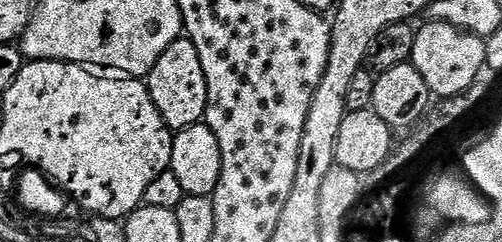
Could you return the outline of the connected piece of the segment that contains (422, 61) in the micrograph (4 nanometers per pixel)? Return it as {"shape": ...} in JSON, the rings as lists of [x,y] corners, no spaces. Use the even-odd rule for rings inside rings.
{"shape":[[[427,21],[425,25],[417,27],[409,61],[416,72],[424,76],[424,84],[428,84],[431,95],[435,99],[441,99],[454,97],[468,90],[476,81],[480,68],[486,65],[485,41],[448,24]]]}

